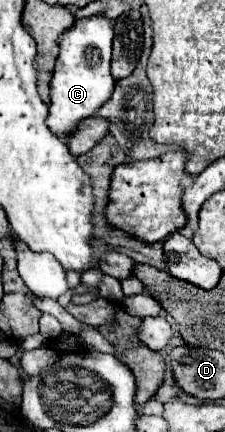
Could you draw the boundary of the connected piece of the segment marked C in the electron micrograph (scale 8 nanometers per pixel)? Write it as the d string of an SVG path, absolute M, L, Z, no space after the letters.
M92 16L80 18L76 24L60 38L60 54L56 60L54 76L50 82L50 114L48 114L48 128L58 136L66 138L84 118L96 116L106 100L110 100L114 92L114 76L110 72L110 58L112 58L112 38L114 30L106 16Z

